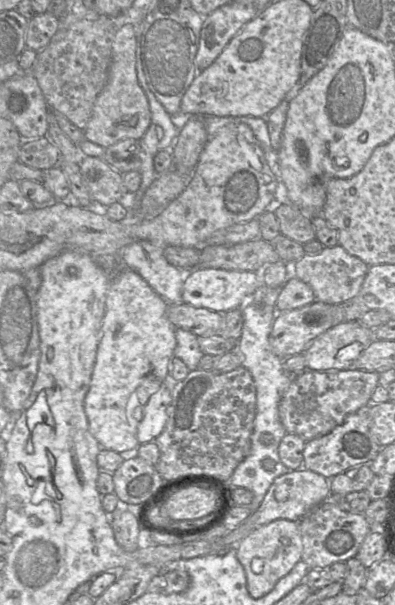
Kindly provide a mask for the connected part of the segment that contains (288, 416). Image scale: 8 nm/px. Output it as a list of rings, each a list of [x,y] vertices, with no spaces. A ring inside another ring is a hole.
[[[358,369],[315,371],[304,370],[292,376],[292,381],[279,403],[279,417],[288,434],[295,434],[306,442],[330,433],[341,425],[347,416],[355,413],[370,402],[370,397],[378,385],[379,372]]]

